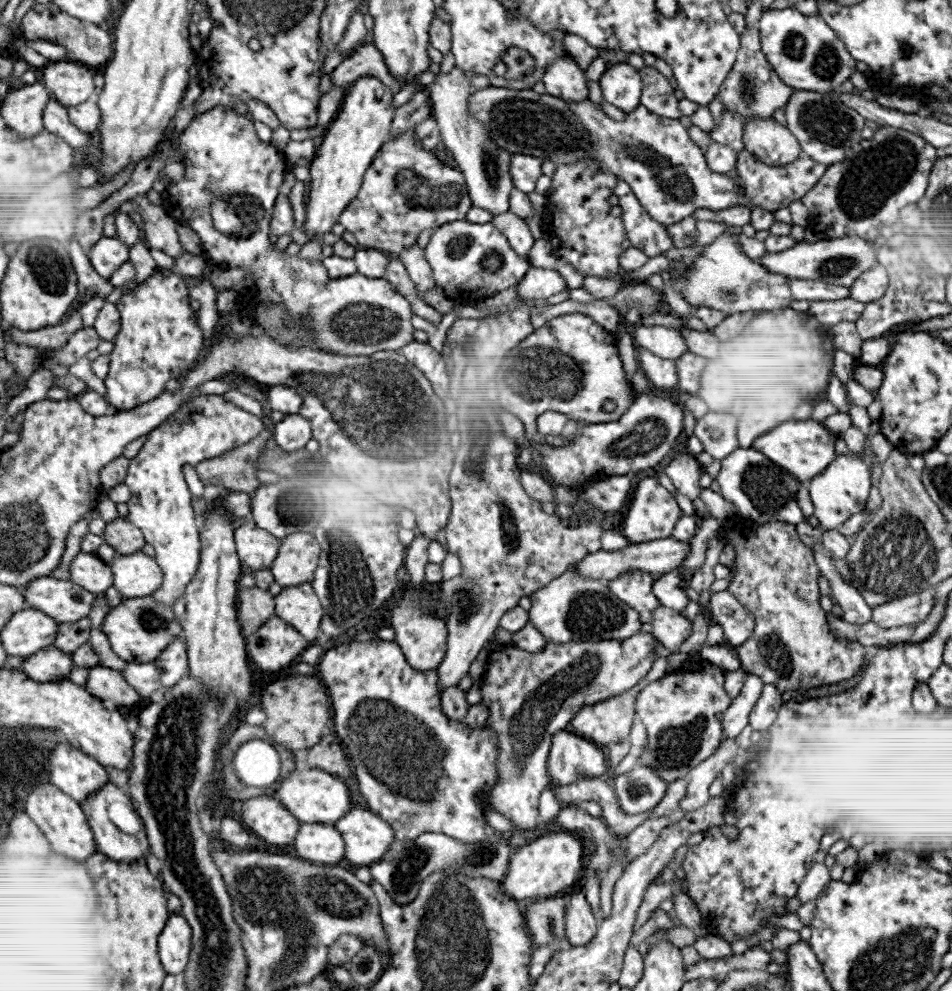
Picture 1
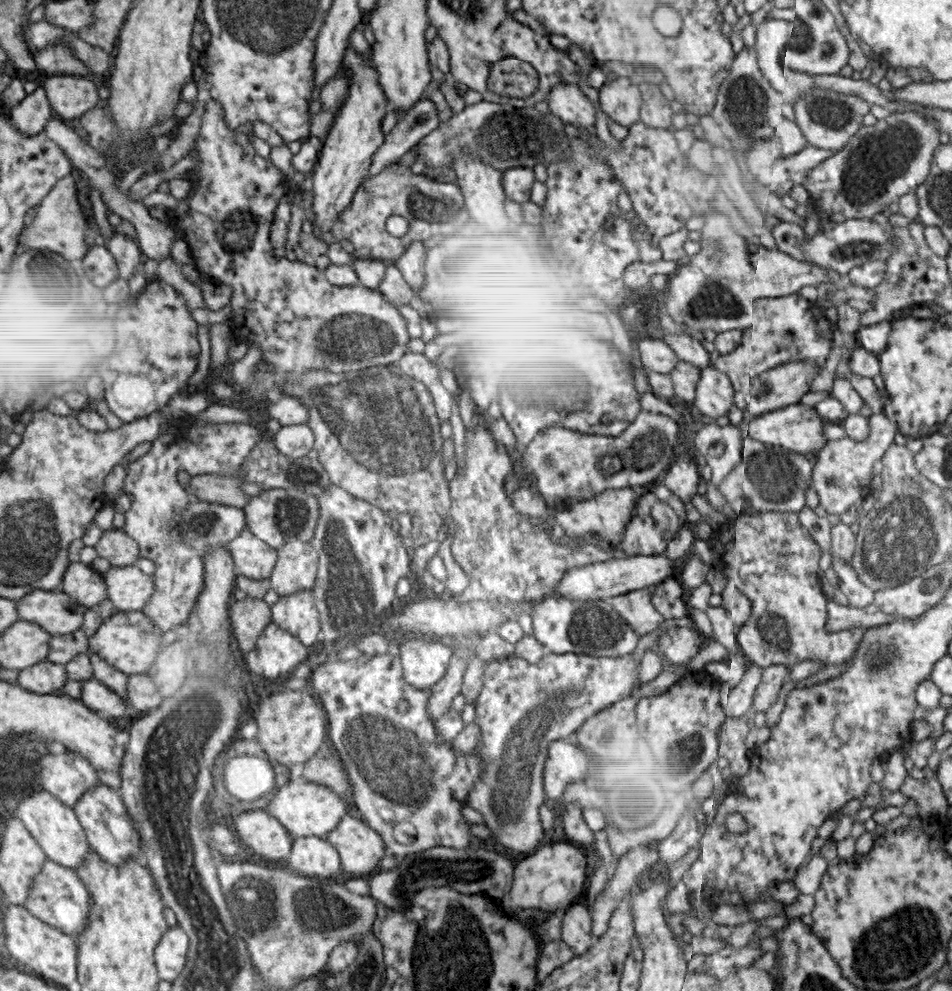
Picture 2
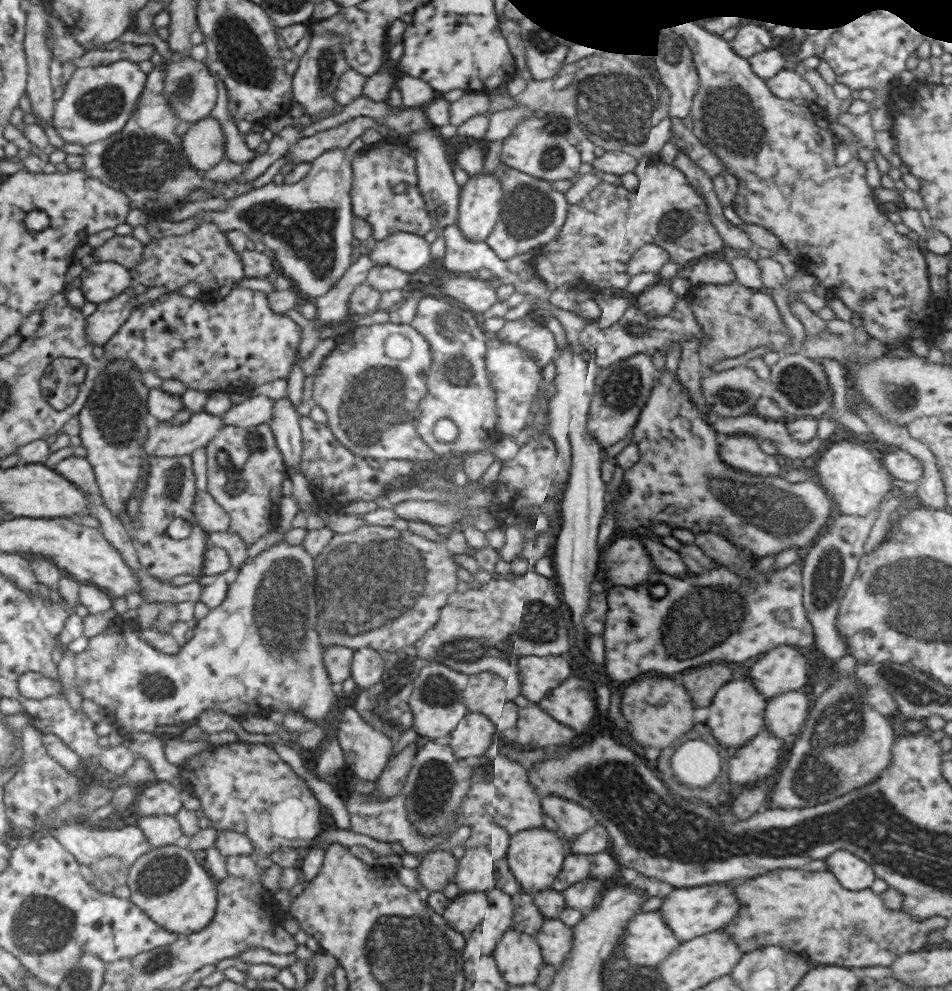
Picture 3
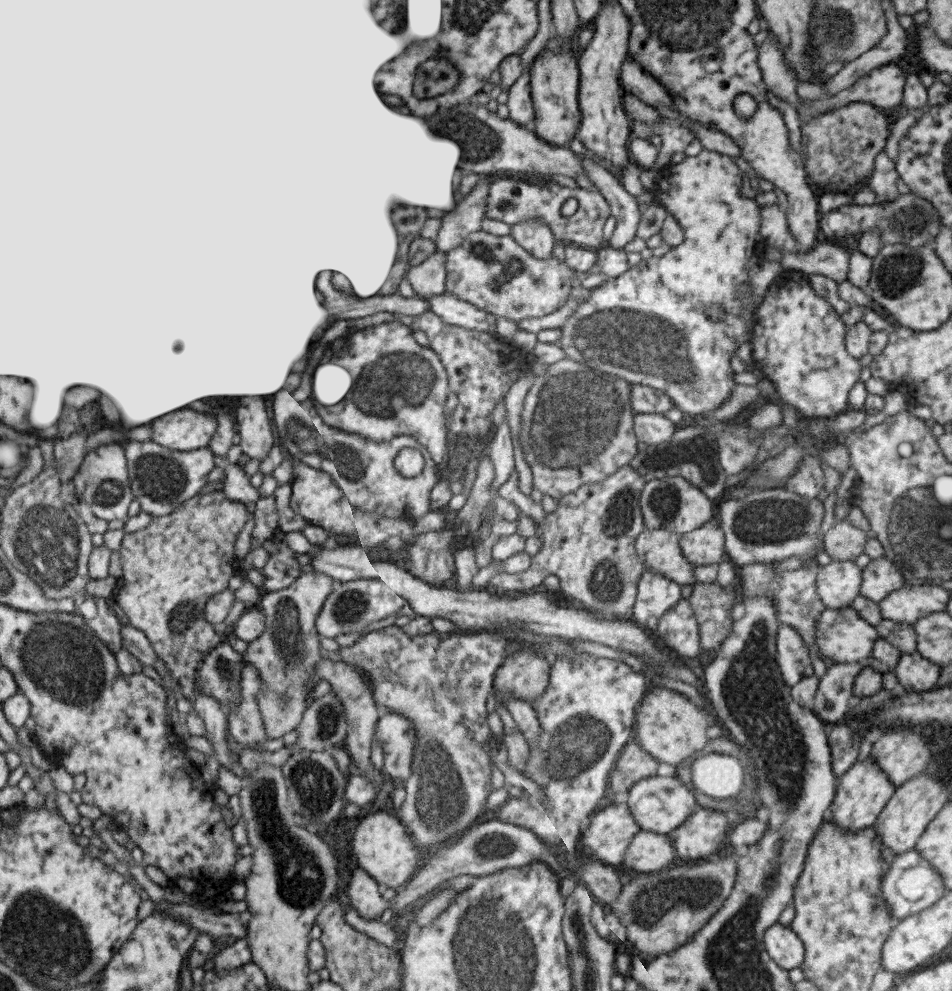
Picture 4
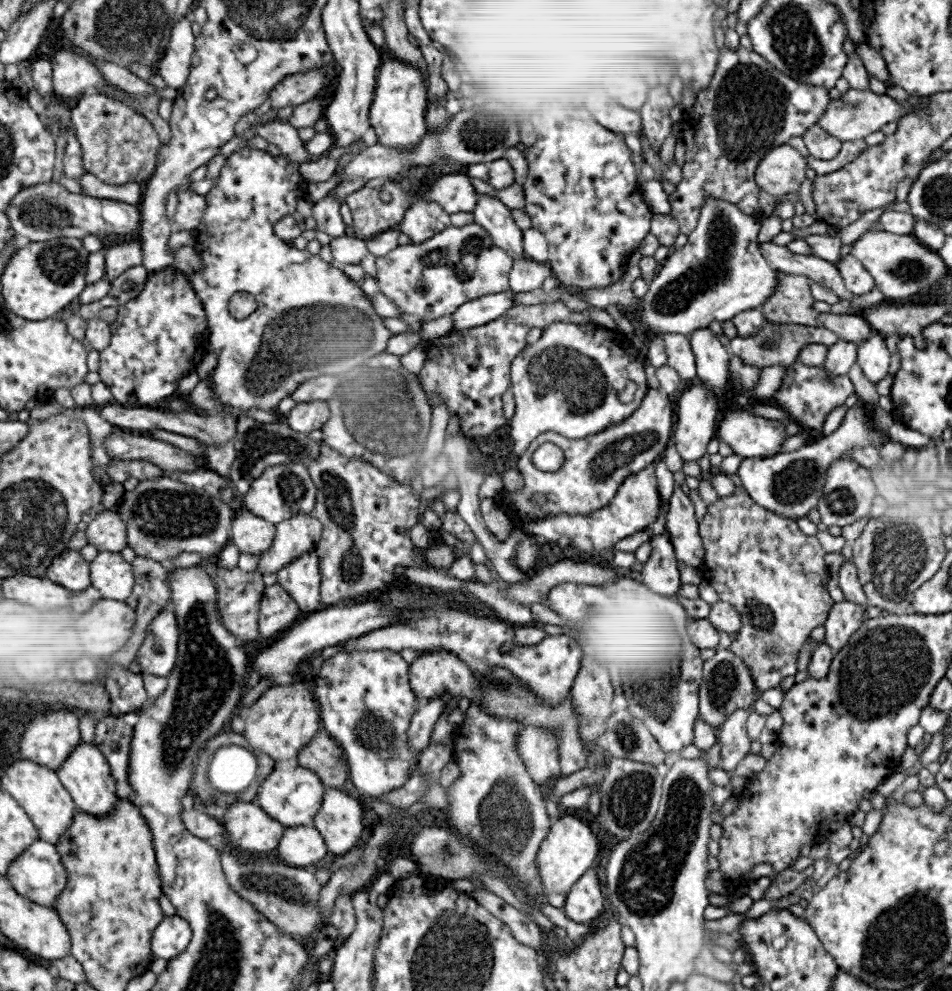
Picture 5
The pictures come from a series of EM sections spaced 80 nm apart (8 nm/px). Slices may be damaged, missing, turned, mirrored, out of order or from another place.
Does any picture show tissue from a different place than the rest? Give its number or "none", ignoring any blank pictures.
none

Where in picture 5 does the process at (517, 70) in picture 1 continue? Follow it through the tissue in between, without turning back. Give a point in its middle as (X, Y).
(580, 189)

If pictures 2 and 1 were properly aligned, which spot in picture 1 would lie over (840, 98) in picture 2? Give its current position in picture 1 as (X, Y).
(838, 111)

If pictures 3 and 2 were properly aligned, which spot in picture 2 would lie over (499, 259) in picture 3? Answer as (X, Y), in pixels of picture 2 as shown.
(724, 482)

